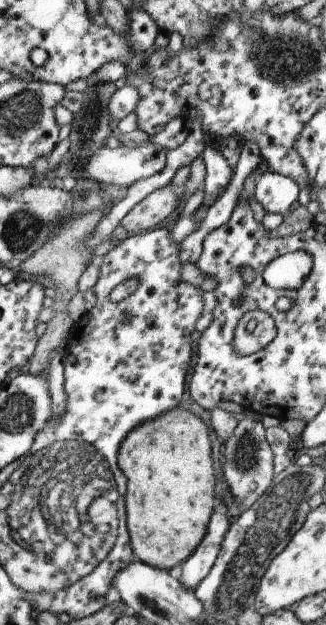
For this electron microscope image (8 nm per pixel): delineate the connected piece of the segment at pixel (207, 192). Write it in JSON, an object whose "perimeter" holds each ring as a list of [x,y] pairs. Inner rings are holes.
{"perimeter":[[[205,147],[201,153],[205,167],[202,203],[190,214],[193,222],[201,223],[208,208],[222,195],[232,177],[232,170],[218,150]]]}

